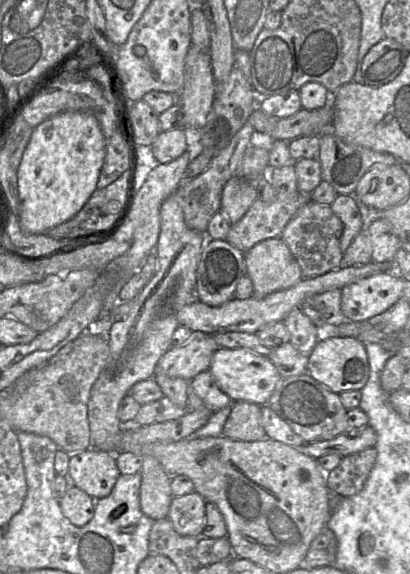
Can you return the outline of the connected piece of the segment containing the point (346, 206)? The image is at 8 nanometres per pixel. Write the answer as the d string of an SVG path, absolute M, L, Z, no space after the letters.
M338 194L334 202L329 206L343 223L340 249L344 253L355 236L365 229L361 212L353 195Z

